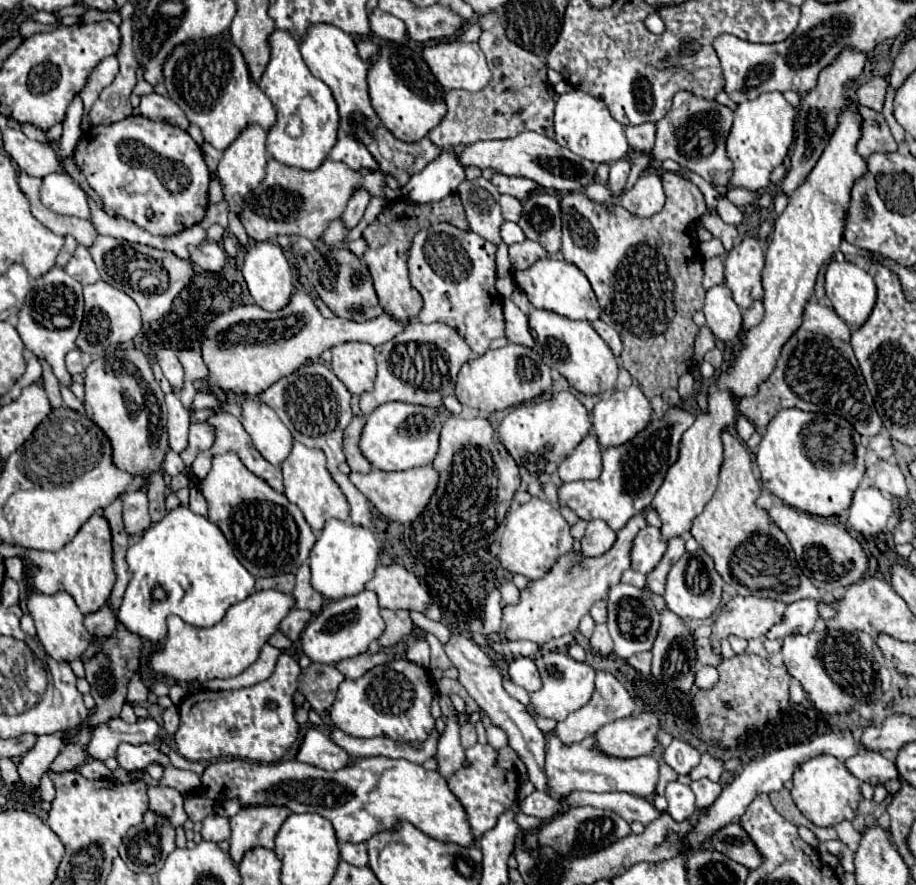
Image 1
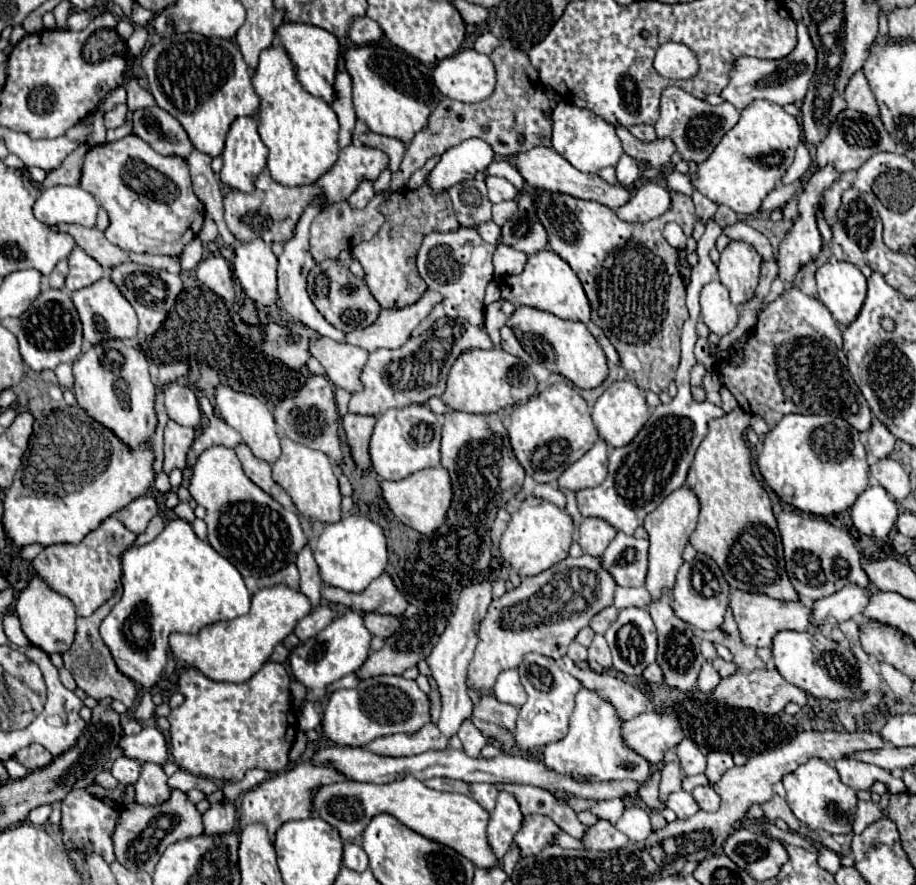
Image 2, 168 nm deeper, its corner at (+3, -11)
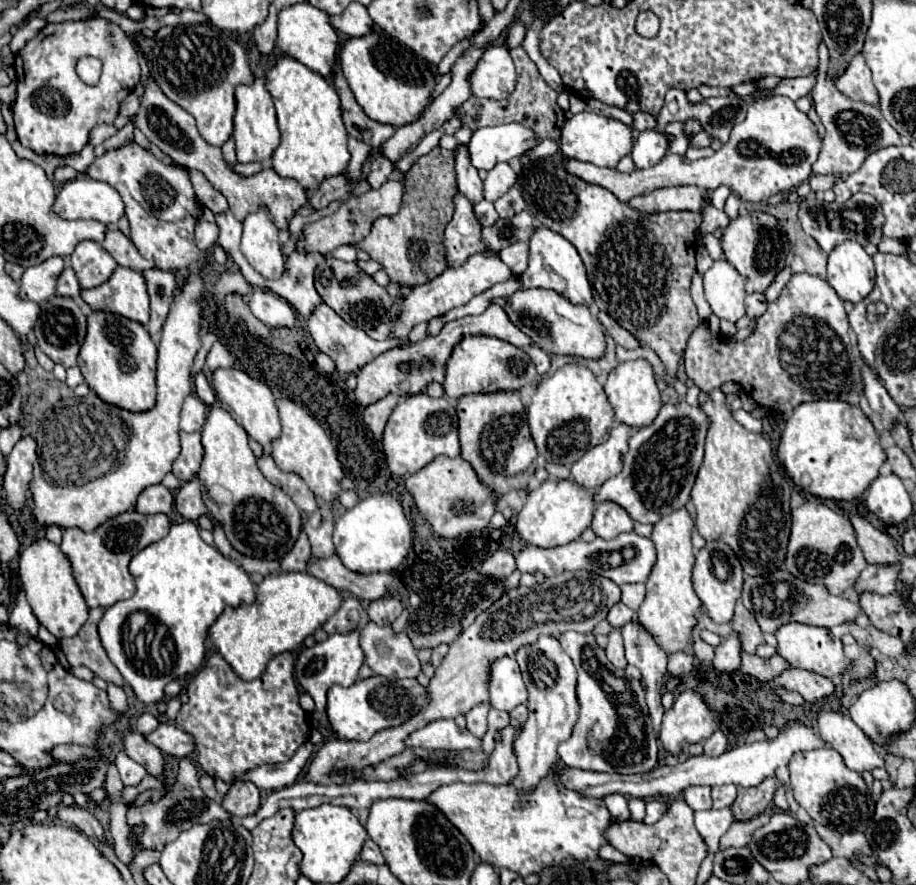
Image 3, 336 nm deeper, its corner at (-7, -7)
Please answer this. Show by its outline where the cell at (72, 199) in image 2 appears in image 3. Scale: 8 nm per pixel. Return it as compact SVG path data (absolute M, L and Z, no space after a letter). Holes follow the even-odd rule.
M79 176L63 184L53 204L53 212L69 220L91 218L107 226L115 226L125 214L125 206L119 192L107 182Z

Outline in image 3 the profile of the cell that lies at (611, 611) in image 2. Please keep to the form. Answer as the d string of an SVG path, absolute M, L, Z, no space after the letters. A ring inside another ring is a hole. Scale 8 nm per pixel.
M617 602L611 610L609 610L609 614L607 614L607 620L609 620L609 624L613 626L613 628L621 628L623 624L627 624L631 618L633 618L633 610L631 608L627 608L623 602Z

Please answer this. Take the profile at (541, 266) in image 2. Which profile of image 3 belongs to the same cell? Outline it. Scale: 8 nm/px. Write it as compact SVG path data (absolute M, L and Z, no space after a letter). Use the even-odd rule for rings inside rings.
M537 226L535 232L531 234L529 268L521 274L521 282L523 282L523 288L551 288L551 290L559 292L561 296L565 296L567 300L571 300L573 304L587 306L593 302L587 272L577 254L577 248L569 240L565 240L561 234L545 228L545 226Z

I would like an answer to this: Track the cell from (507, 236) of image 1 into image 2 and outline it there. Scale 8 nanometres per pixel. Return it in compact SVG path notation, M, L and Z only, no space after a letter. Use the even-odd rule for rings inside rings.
M487 222L487 224L481 224L477 230L479 230L481 238L483 238L485 242L493 244L493 246L497 246L497 244L501 242L501 228L499 228L495 222Z

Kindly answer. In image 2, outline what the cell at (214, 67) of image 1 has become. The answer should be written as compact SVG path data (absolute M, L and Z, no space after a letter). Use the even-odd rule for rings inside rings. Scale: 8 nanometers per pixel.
M193 32L161 38L145 52L143 70L157 106L181 122L193 146L203 154L221 156L233 120L239 116L257 118L261 112L247 64L231 40L205 38Z

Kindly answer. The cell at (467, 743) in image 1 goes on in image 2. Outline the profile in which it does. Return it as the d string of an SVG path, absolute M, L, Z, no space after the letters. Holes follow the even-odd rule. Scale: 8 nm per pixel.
M465 720L459 728L459 734L457 734L463 742L463 750L467 756L479 756L481 748L487 744L485 736L475 728L475 724L471 720Z

